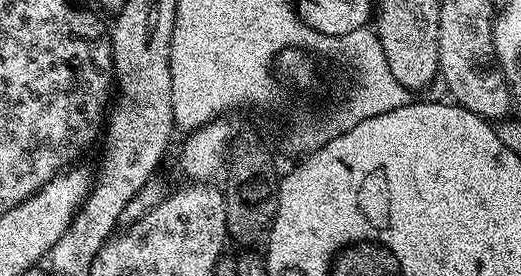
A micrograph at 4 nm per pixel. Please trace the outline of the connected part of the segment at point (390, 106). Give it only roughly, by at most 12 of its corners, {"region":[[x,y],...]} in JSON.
{"region":[[371,27],[343,36],[356,89],[333,133],[413,103]]}

